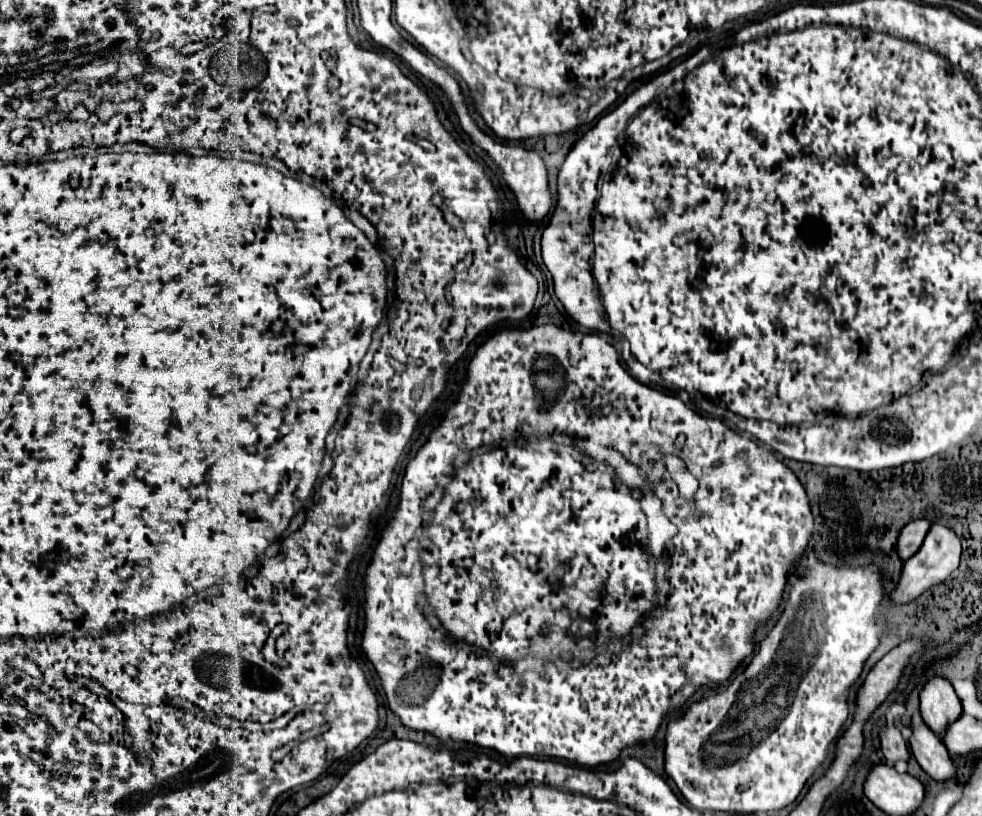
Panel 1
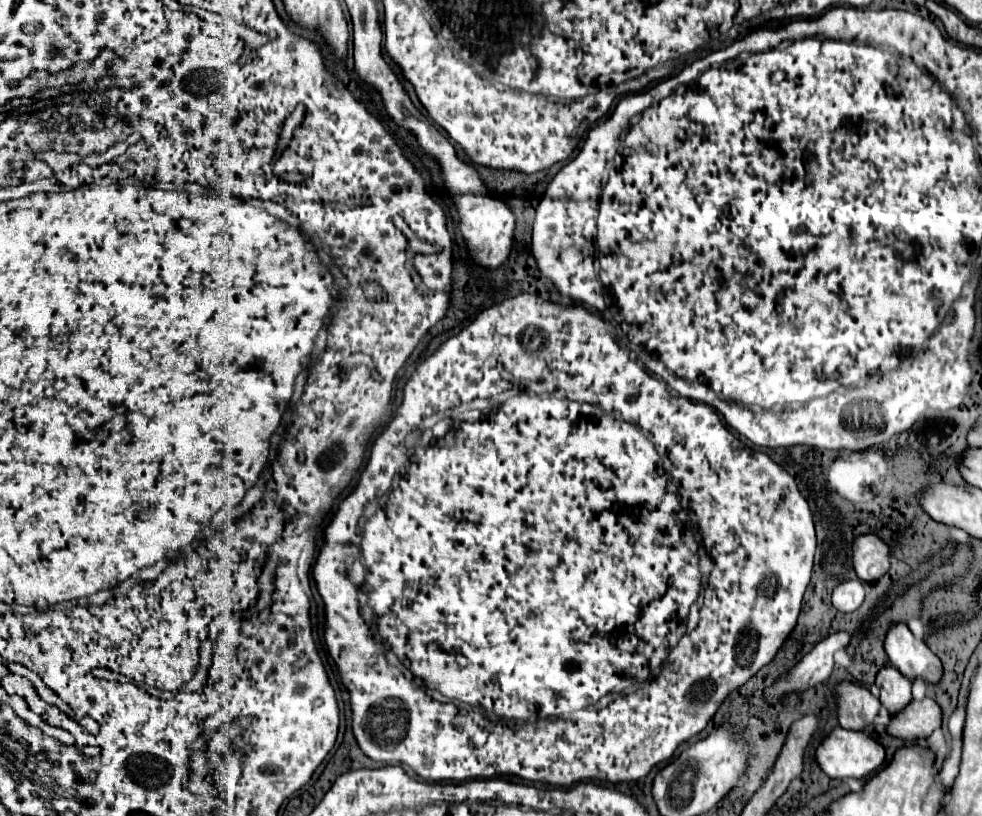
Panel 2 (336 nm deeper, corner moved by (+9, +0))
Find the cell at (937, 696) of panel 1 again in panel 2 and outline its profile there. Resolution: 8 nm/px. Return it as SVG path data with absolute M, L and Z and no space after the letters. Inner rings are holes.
M896 624L888 630L884 640L890 664L906 678L922 678L930 684L938 684L942 678L940 658L922 642L916 640L906 624Z

